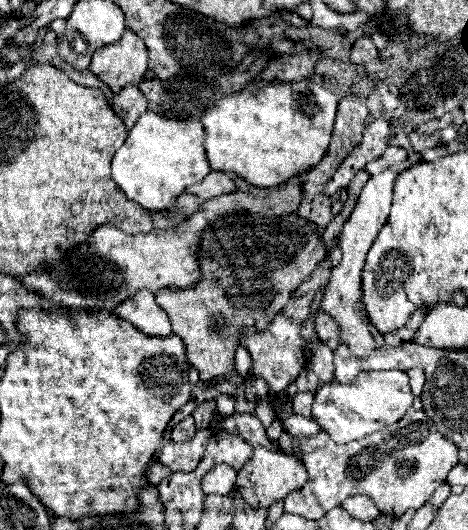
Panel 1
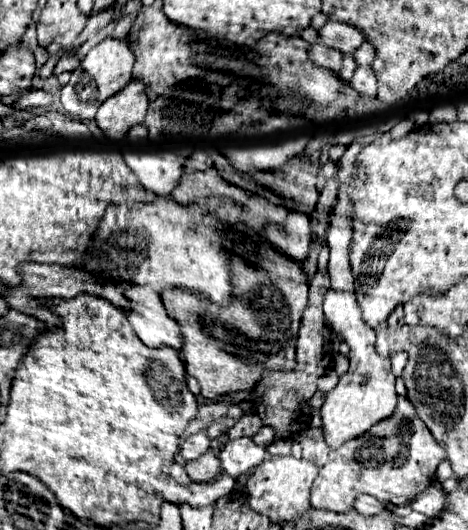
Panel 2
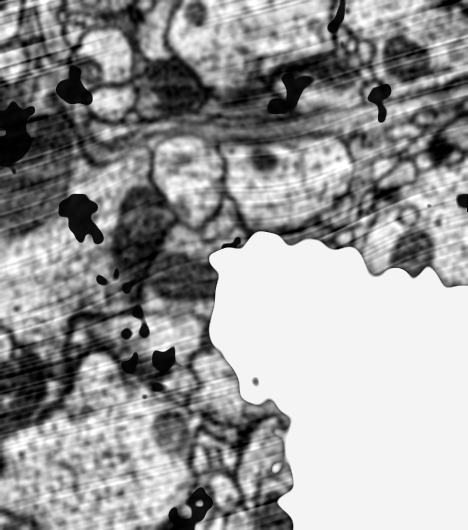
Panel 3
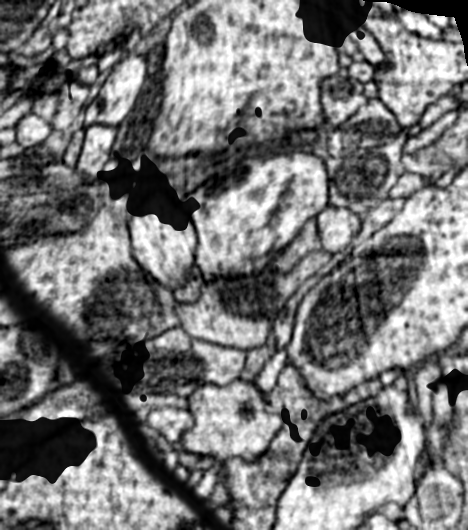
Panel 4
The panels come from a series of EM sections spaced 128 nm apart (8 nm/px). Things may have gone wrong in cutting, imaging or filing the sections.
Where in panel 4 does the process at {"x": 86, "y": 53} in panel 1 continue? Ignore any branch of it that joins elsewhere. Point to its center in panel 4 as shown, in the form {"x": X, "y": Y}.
{"x": 117, "y": 98}

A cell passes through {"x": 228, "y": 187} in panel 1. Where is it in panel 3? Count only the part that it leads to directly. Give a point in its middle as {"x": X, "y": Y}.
{"x": 225, "y": 222}

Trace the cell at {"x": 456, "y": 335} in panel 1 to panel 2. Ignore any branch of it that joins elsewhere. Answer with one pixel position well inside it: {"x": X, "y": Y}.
{"x": 451, "y": 315}

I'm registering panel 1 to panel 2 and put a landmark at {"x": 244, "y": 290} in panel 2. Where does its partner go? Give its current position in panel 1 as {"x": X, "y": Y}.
{"x": 241, "y": 283}

